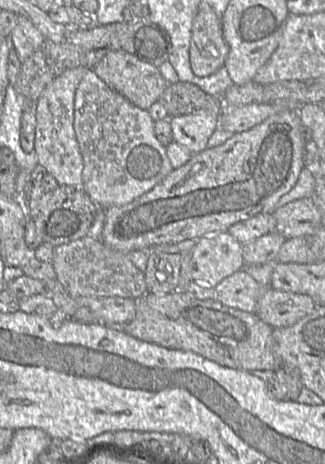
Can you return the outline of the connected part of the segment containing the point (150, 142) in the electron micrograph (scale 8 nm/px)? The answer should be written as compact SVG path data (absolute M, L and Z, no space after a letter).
M93 69L87 71L76 89L73 125L83 158L81 188L100 208L132 202L173 170L166 147L155 136L149 112L111 89Z

